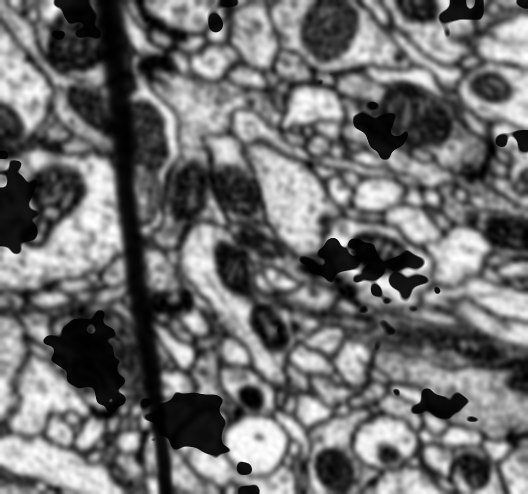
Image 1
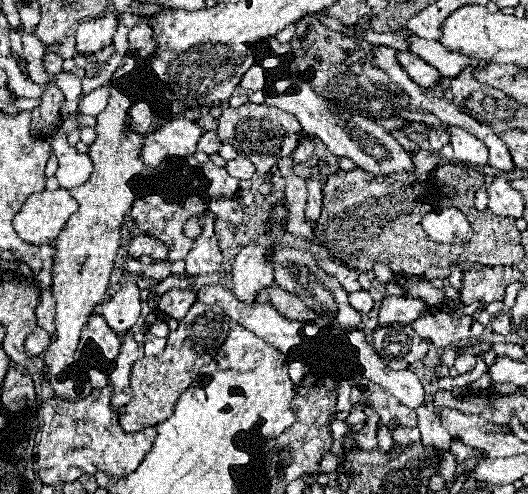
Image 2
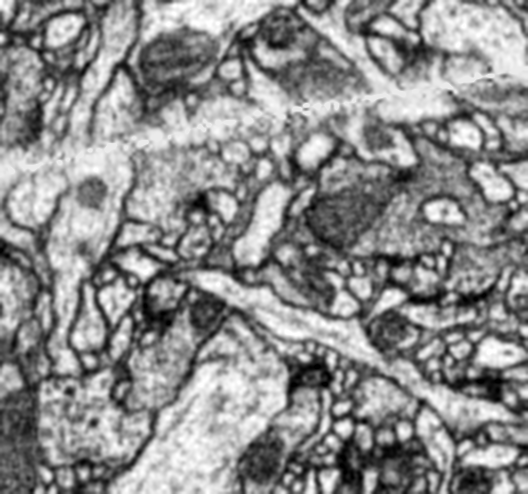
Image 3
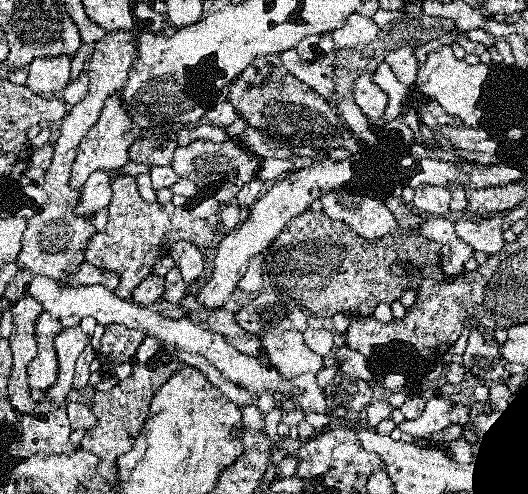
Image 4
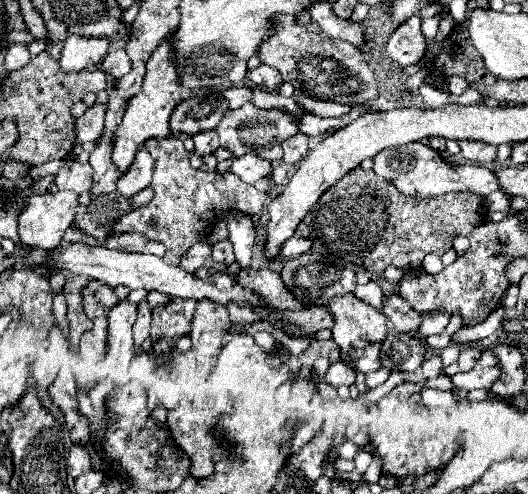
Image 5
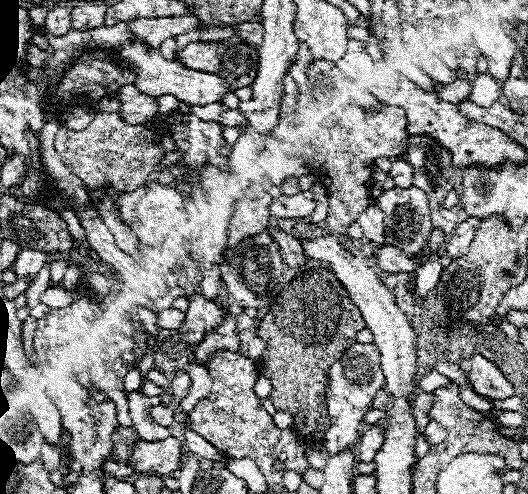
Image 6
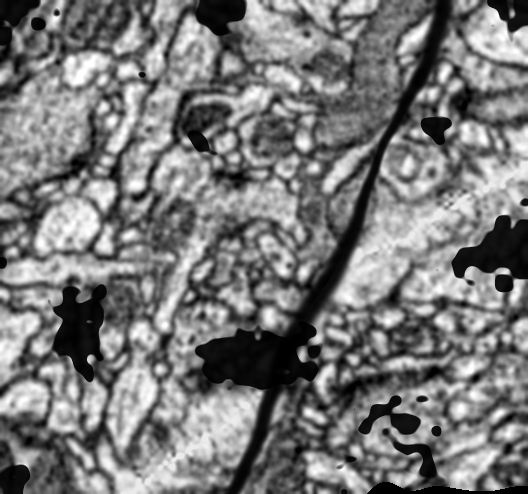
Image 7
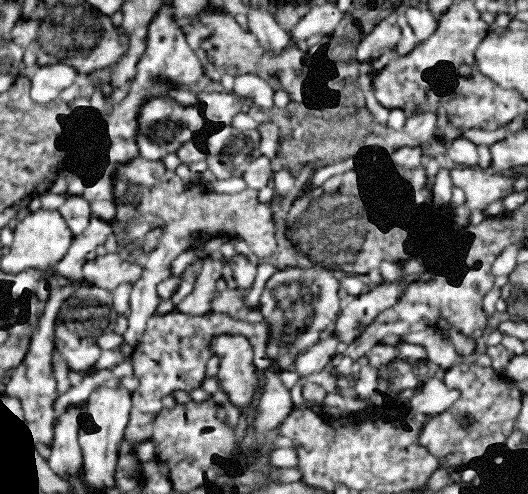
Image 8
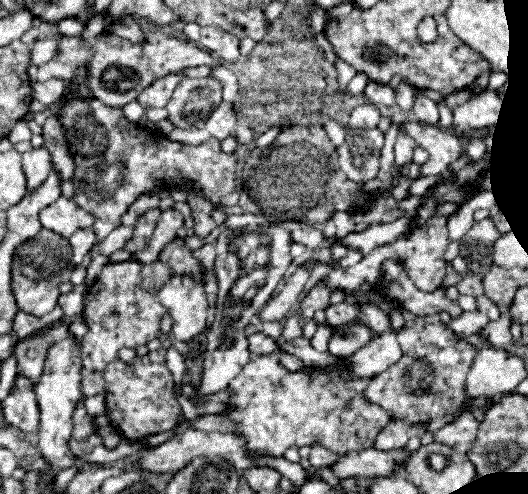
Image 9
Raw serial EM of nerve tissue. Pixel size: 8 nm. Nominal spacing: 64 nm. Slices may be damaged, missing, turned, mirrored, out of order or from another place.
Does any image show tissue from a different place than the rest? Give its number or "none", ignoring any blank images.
1

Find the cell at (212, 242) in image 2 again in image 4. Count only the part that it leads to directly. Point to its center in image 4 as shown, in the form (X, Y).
(152, 288)

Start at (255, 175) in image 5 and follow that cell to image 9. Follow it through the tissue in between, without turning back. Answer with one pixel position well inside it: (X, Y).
(224, 121)

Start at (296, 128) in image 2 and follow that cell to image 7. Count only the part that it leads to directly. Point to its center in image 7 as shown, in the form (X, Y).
(260, 140)

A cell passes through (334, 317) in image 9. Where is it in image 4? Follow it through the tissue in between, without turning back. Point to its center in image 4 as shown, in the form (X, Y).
(292, 357)

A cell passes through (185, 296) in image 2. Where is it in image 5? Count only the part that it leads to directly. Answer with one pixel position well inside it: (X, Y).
(171, 322)

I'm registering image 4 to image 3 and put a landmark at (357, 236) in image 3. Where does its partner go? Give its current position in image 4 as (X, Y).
(319, 291)

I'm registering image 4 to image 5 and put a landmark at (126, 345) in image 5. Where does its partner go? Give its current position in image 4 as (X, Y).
(69, 372)

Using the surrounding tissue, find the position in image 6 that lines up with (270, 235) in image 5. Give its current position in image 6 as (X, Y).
(302, 231)

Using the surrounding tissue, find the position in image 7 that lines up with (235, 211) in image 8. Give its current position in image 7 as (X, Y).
(269, 200)

